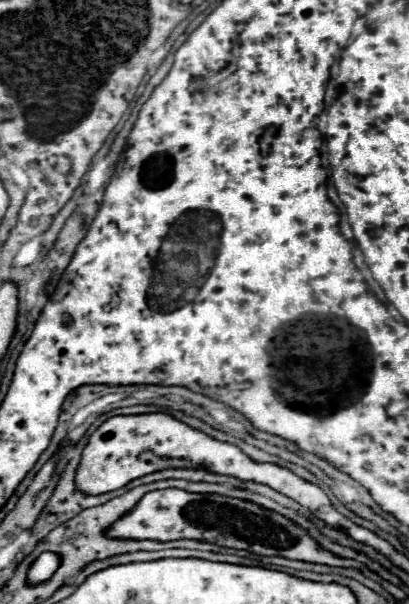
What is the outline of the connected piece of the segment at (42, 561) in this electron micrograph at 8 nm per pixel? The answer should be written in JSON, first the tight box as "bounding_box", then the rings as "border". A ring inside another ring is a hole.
{"bounding_box":[28,551,60,585],"border":[[[46,551],[42,553],[34,563],[32,567],[28,569],[28,583],[30,585],[38,585],[38,583],[46,583],[54,571],[60,567],[60,557],[58,553],[52,553],[52,551]]]}

